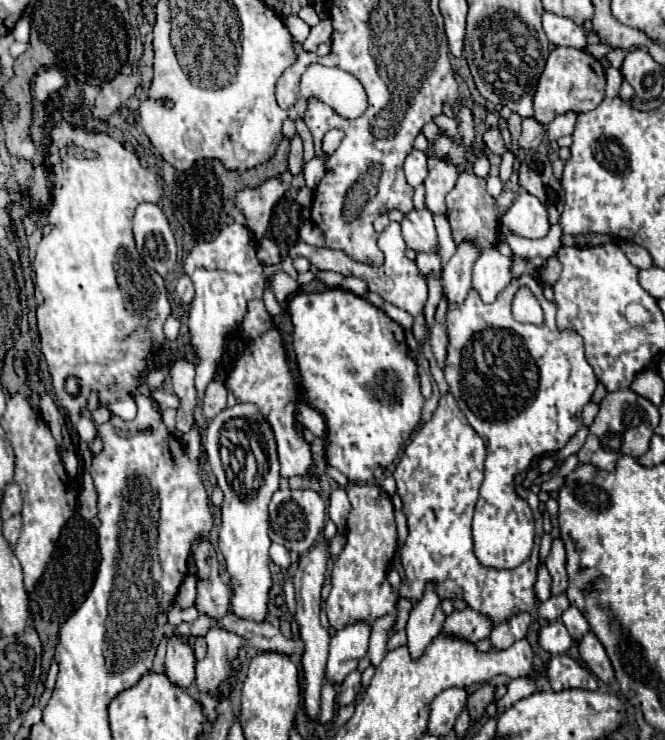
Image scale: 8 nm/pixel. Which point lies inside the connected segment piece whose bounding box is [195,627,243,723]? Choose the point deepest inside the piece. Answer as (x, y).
(212, 672)

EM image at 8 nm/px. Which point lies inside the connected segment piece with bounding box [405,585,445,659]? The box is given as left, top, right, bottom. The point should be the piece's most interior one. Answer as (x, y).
(425, 621)

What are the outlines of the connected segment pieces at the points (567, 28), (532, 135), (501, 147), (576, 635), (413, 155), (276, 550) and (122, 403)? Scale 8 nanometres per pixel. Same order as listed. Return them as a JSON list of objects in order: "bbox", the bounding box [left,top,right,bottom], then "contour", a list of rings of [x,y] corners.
[{"bbox":[543,13,587,49],"contour":[[[543,13],[543,29],[547,33],[547,39],[555,45],[565,45],[575,49],[587,47],[587,33],[567,17]]]},{"bbox":[521,119,545,147],"contour":[[[523,119],[523,133],[521,133],[521,147],[527,147],[529,143],[543,143],[545,137],[545,127],[541,123],[535,123],[535,119]]]},{"bbox":[483,127,507,157],"contour":[[[495,127],[495,129],[489,129],[489,131],[483,135],[483,139],[485,139],[487,149],[489,149],[493,155],[503,157],[503,155],[507,153],[507,145],[505,145],[505,141],[503,141],[503,137],[501,137],[501,133],[499,133],[497,127]]]},{"bbox":[561,607,591,643],"contour":[[[569,607],[569,609],[561,615],[561,621],[565,623],[565,627],[567,627],[567,631],[569,631],[569,635],[571,635],[571,639],[573,639],[575,643],[579,643],[579,639],[583,639],[583,635],[587,635],[587,633],[591,631],[587,619],[585,619],[575,607]]]},{"bbox":[405,149,427,187],"contour":[[[413,149],[407,159],[405,159],[405,177],[407,177],[407,183],[411,187],[417,187],[423,183],[423,179],[427,177],[427,155],[425,151],[417,151]]]},{"bbox":[271,543,289,569],"contour":[[[277,543],[271,545],[271,559],[279,567],[285,567],[285,569],[289,567],[289,551],[283,545],[277,545]]]},{"bbox":[99,398,137,420],"contour":[[[131,398],[117,400],[112,404],[99,403],[100,407],[109,407],[111,411],[123,420],[131,420],[137,414],[136,403]]]}]

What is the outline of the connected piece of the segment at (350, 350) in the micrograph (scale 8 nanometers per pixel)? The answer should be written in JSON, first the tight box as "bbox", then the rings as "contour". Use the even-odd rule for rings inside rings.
{"bbox":[289,287,423,483],"contour":[[[335,287],[317,293],[297,293],[289,301],[293,323],[293,349],[301,371],[303,387],[311,407],[327,419],[327,463],[347,475],[351,481],[369,483],[377,467],[387,469],[399,455],[403,443],[411,437],[421,419],[423,395],[419,389],[417,363],[407,355],[407,343],[401,325],[373,307],[365,297]]]}

